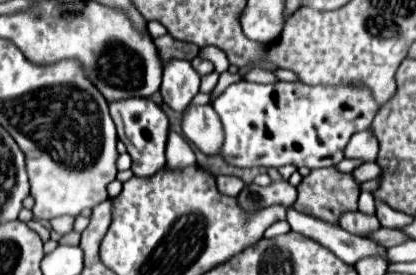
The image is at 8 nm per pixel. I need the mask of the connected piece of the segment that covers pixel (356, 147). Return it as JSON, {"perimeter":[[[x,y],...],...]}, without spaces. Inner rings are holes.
{"perimeter":[[[367,128],[363,132],[357,132],[345,148],[347,158],[361,158],[365,162],[375,160],[377,152],[379,152],[379,142],[375,140],[375,136],[371,136],[371,128]]]}

